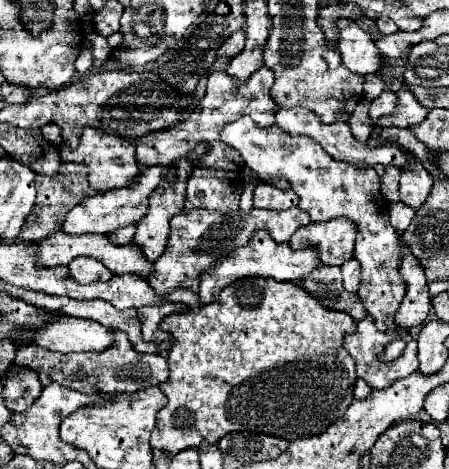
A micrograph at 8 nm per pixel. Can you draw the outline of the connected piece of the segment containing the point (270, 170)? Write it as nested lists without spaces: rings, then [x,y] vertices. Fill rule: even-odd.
[[[249,115],[227,123],[221,129],[221,141],[233,147],[249,169],[263,181],[283,177],[299,195],[299,207],[309,213],[313,223],[347,217],[357,225],[355,259],[361,263],[359,299],[375,319],[377,329],[393,329],[393,313],[405,295],[405,285],[397,277],[397,241],[399,233],[389,223],[389,203],[379,191],[379,177],[373,167],[355,167],[329,157],[317,141],[307,135],[289,135],[277,125],[259,127]]]

